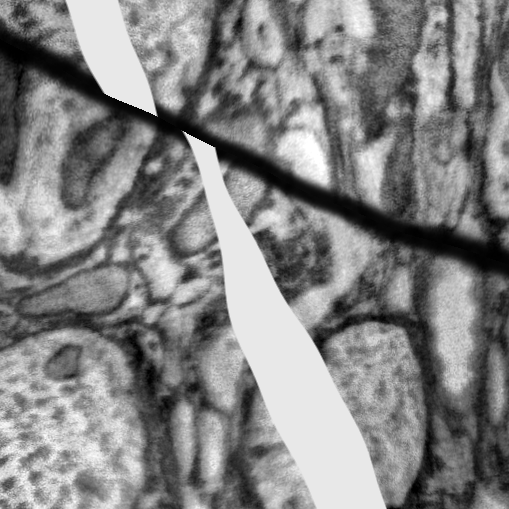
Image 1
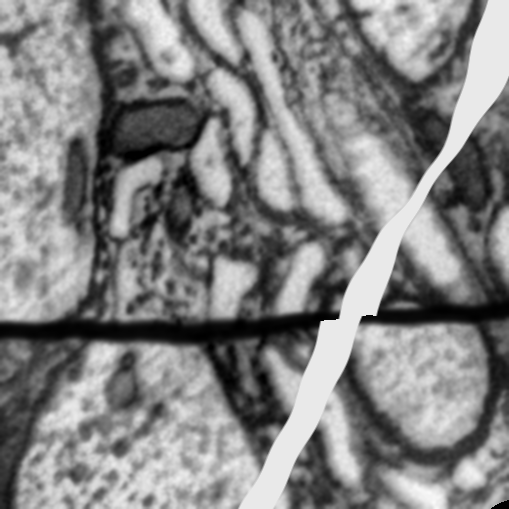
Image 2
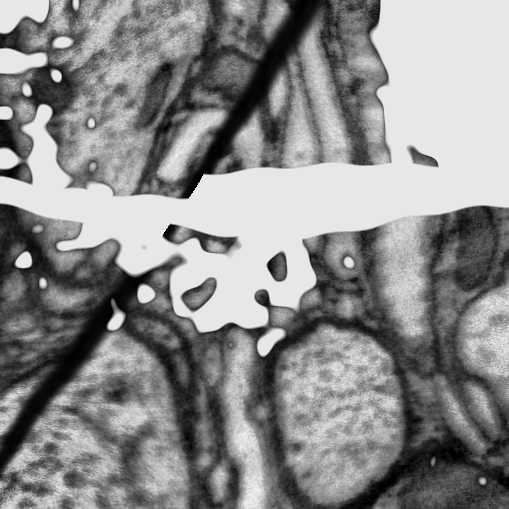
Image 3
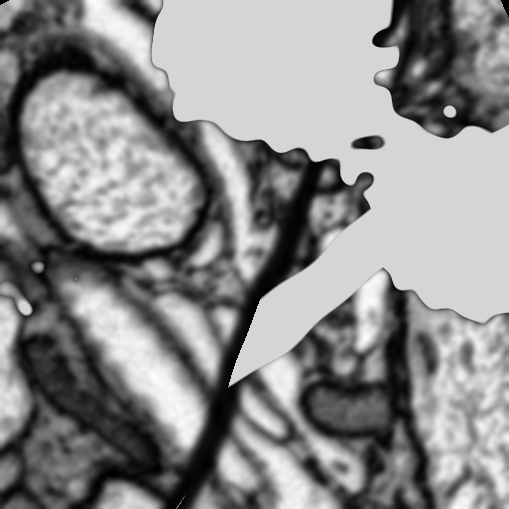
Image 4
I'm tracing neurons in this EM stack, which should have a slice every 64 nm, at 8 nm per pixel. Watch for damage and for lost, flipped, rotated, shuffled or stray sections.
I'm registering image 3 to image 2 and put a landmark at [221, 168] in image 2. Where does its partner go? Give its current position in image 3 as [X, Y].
[251, 129]

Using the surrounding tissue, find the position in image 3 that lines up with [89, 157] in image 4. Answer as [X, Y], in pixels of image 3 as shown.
[346, 416]

